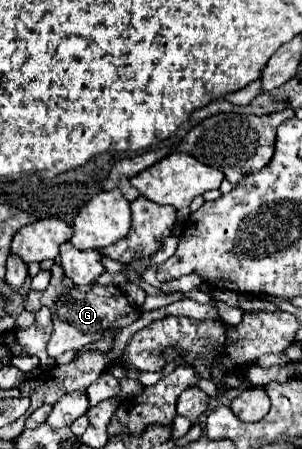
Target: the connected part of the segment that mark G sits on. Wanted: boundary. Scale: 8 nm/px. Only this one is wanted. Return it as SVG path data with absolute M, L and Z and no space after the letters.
M59 262L51 268L51 272L53 272L53 276L51 276L47 290L43 290L43 292L31 290L25 298L27 310L37 312L41 306L47 306L53 314L55 330L47 344L47 354L51 358L61 356L65 350L83 348L85 344L91 344L93 340L97 340L97 336L101 336L101 332L105 332L105 328L123 328L123 326L133 324L141 316L141 310L137 310L137 306L133 306L117 286L93 286L89 292L79 292L75 288L61 286L63 270L61 270Z

